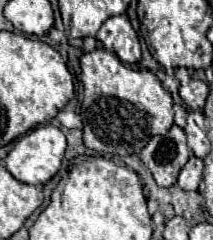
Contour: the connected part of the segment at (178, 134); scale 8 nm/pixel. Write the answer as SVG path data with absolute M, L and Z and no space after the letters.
M173 125L167 135L153 137L139 157L149 167L159 187L175 185L181 167L189 159L189 147L183 129Z

